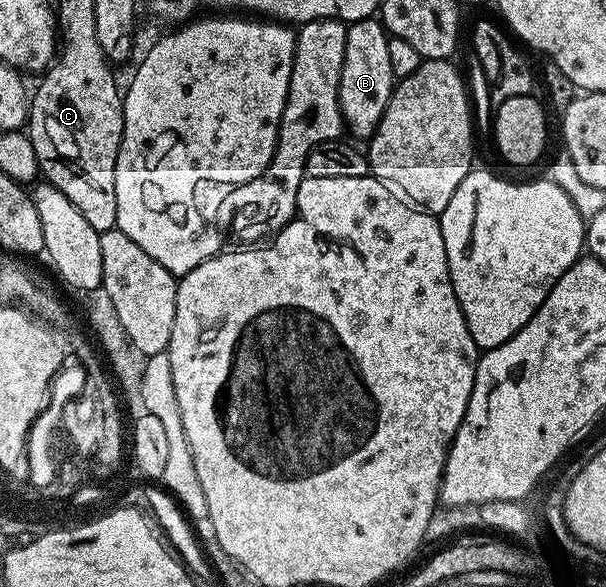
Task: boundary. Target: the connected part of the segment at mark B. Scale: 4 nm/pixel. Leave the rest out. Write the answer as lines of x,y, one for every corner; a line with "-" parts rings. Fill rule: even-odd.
378,18
362,19
350,24
345,37
345,61
341,65
341,85
339,86
339,108
343,114
343,121
348,132
356,135
356,140
370,140
375,134
377,125
389,105
389,97
395,92
397,78
389,63
389,36
386,27

